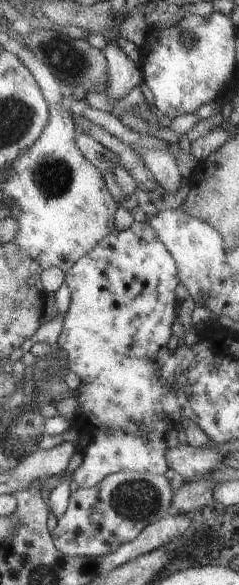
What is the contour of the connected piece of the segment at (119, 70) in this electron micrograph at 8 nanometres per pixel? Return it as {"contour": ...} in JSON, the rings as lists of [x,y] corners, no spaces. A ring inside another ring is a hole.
{"contour":[[[108,41],[102,48],[107,67],[104,92],[111,99],[123,97],[143,82],[142,71],[138,63],[133,62],[120,51],[115,41]]]}

